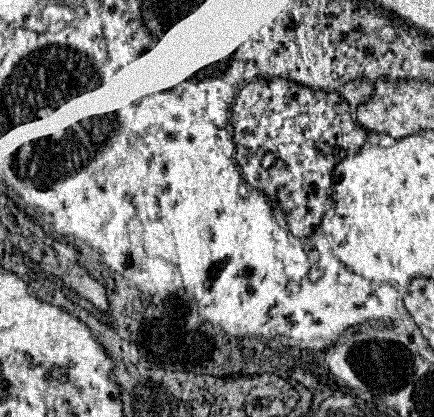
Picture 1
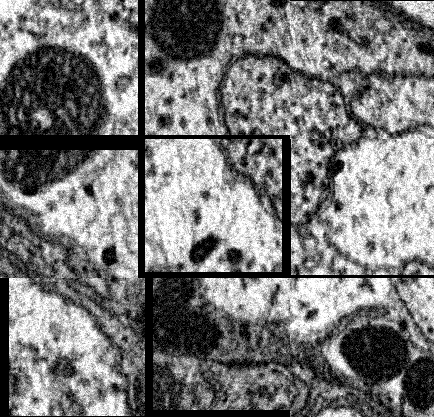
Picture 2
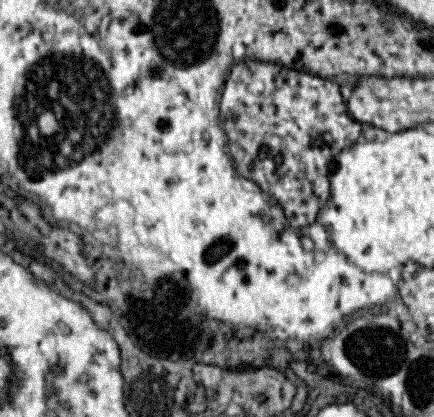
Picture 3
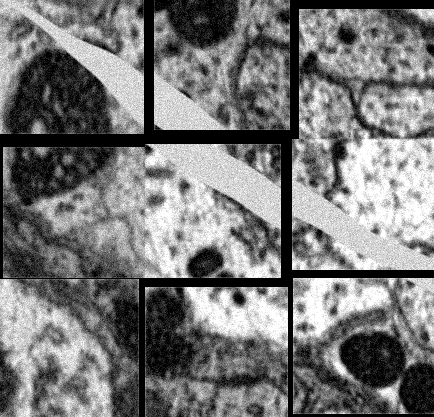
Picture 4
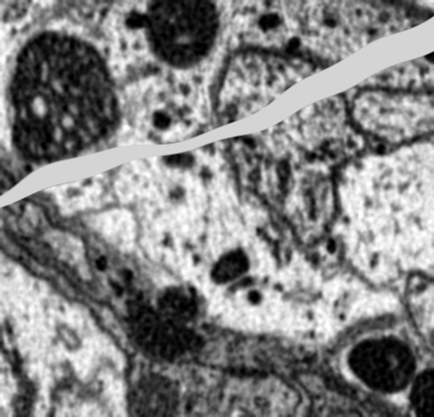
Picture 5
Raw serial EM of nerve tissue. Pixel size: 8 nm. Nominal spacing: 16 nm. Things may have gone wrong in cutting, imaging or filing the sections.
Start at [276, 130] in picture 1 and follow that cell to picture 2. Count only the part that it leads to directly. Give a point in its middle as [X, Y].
[305, 120]

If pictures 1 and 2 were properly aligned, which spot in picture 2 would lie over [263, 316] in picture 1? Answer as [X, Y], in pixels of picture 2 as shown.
[267, 302]

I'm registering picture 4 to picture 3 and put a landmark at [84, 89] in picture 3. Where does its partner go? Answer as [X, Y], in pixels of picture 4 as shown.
[76, 95]

